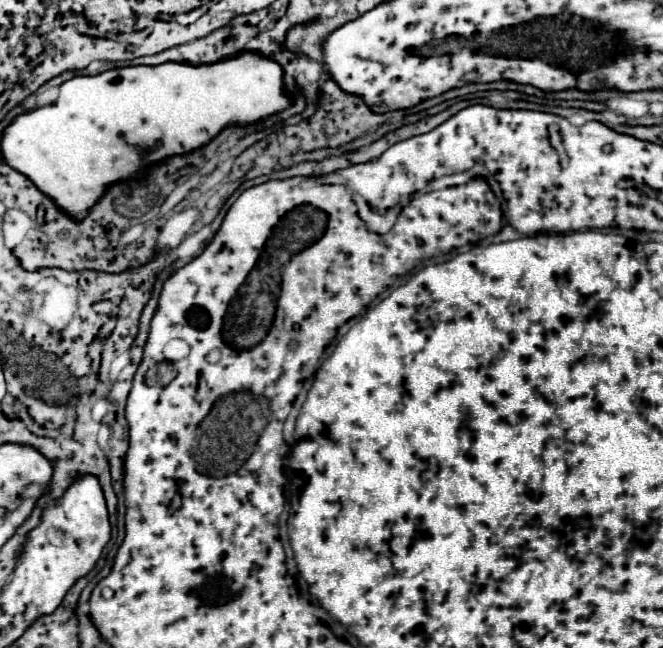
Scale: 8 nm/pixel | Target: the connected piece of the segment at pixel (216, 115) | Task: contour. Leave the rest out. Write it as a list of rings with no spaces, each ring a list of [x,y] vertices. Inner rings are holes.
[[[243,52],[237,58],[209,66],[165,62],[159,66],[113,68],[97,76],[73,76],[59,86],[59,98],[53,104],[15,116],[3,130],[1,154],[5,164],[31,178],[33,184],[55,200],[61,210],[71,214],[75,220],[83,220],[109,184],[133,176],[145,176],[151,162],[161,162],[175,154],[187,154],[205,146],[229,124],[253,124],[289,104],[291,102],[283,92],[281,66],[255,52]]]

